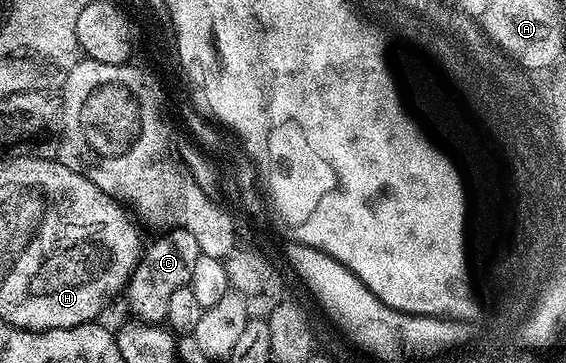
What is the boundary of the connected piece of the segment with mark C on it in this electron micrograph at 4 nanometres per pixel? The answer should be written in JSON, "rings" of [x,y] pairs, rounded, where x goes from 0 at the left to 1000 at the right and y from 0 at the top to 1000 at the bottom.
{"rings":[[[309,628],[299,645],[260,669],[244,725],[223,780],[226,843],[239,873],[263,893],[283,893],[300,860],[300,824],[313,793],[334,785],[343,760],[343,725],[353,702],[353,675],[343,639],[323,628]]]}

